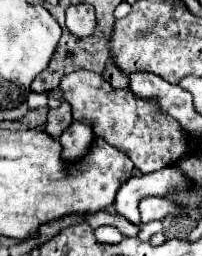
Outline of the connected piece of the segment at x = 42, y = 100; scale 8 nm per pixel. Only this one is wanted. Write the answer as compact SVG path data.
M31 92L28 96L28 108L29 110L34 110L41 107L48 106L48 96L47 93L36 93Z

